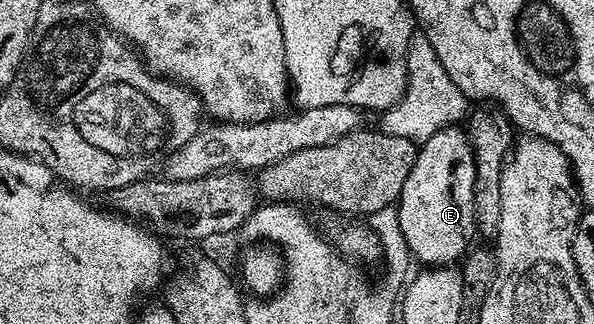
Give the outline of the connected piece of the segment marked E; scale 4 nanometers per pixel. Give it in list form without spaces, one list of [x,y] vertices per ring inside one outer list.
[[[453,126],[451,128],[443,128],[438,130],[438,134],[434,134],[429,140],[423,141],[419,145],[416,157],[414,158],[414,166],[410,170],[409,176],[406,178],[406,186],[402,186],[400,191],[400,199],[395,205],[396,213],[398,214],[398,222],[402,226],[402,238],[406,238],[406,246],[409,253],[413,257],[416,256],[421,260],[424,266],[448,266],[453,262],[459,261],[461,257],[469,251],[470,245],[473,243],[472,236],[477,235],[476,230],[476,207],[474,206],[474,150],[472,144],[468,140],[468,133],[463,127]]]

